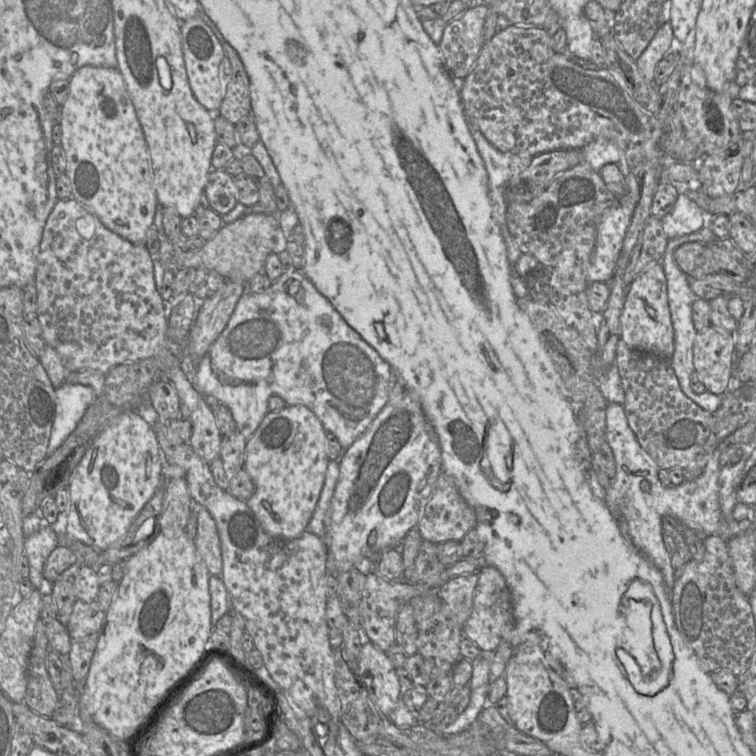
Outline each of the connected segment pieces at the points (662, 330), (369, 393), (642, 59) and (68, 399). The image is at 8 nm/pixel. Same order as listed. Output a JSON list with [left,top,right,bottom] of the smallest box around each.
[[620,262,674,359],[192,269,391,450],[636,22,673,82],[47,382,96,455]]

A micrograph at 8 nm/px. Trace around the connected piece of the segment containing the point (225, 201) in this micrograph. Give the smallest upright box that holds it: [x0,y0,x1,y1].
[203,169,238,216]

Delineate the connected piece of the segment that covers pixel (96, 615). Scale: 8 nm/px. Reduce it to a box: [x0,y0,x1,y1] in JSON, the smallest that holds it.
[66,599,105,639]

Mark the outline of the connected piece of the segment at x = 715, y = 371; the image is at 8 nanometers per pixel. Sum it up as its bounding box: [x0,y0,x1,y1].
[693,325,734,395]

